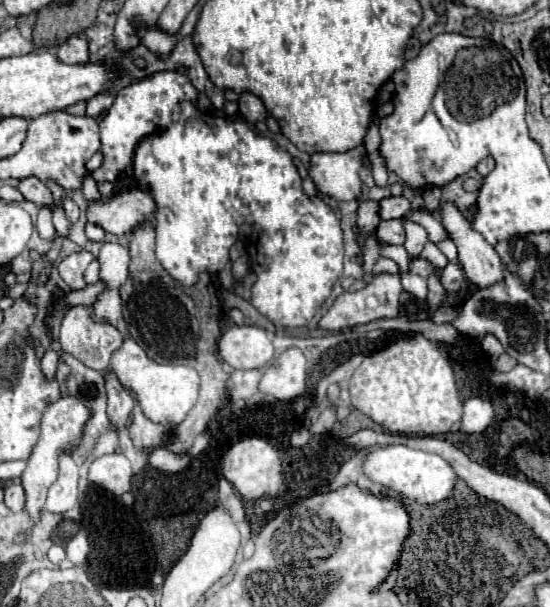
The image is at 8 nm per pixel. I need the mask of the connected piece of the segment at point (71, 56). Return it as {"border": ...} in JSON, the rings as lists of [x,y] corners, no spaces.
{"border":[[[73,35],[57,49],[57,57],[67,63],[87,63],[89,61],[89,43],[85,35]]]}

